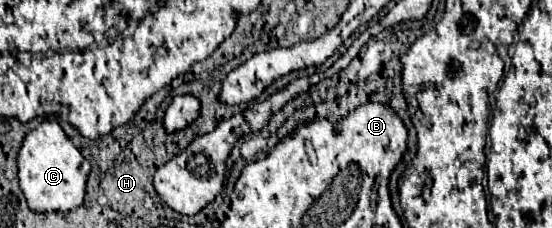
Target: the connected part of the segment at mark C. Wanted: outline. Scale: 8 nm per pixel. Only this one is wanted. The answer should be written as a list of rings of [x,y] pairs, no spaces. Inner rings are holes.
[[[44,120],[34,128],[20,148],[18,176],[20,188],[28,200],[28,206],[36,212],[70,212],[84,202],[86,180],[90,174],[90,162],[66,136],[56,120]]]

